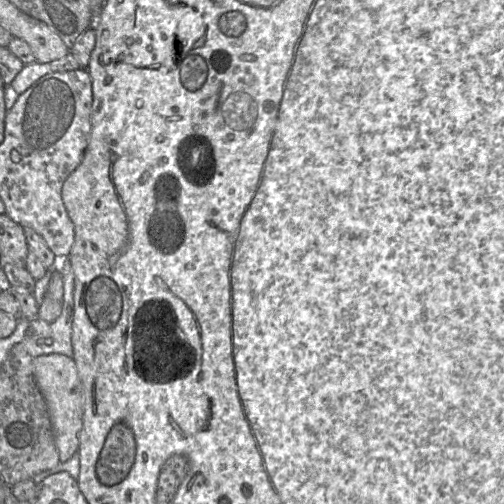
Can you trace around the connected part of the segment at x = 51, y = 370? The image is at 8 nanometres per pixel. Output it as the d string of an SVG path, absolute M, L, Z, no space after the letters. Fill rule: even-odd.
M51 353L33 358L36 383L45 399L53 429L59 459L65 462L79 449L79 433L82 428L83 390L73 358Z

